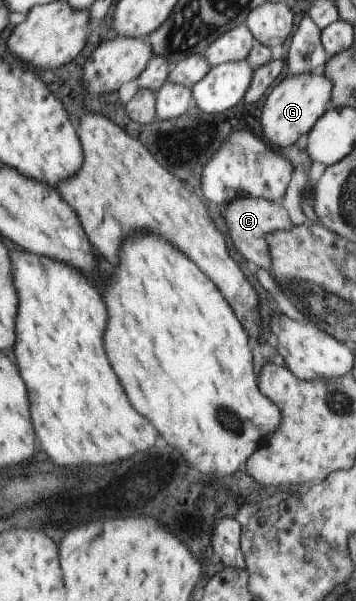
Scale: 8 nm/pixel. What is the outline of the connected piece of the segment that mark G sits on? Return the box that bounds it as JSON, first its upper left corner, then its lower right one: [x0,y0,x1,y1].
[261,72,333,149]

